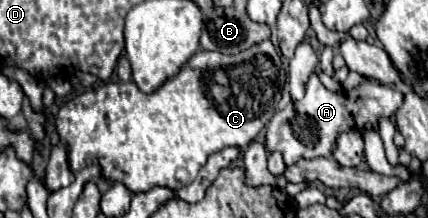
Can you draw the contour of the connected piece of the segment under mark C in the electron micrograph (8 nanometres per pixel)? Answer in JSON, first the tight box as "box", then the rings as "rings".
{"box":[56,40,286,192],"rings":[[[270,40],[250,46],[236,56],[200,50],[174,78],[166,80],[152,94],[140,92],[134,82],[106,82],[88,88],[60,108],[56,128],[68,148],[68,160],[74,172],[90,164],[100,164],[106,178],[112,182],[124,182],[132,192],[144,192],[154,186],[176,190],[184,186],[174,176],[178,168],[186,168],[192,182],[210,154],[228,146],[244,148],[256,138],[264,124],[274,116],[276,104],[282,96],[284,80],[286,72],[282,66],[282,56],[276,52]]]}

